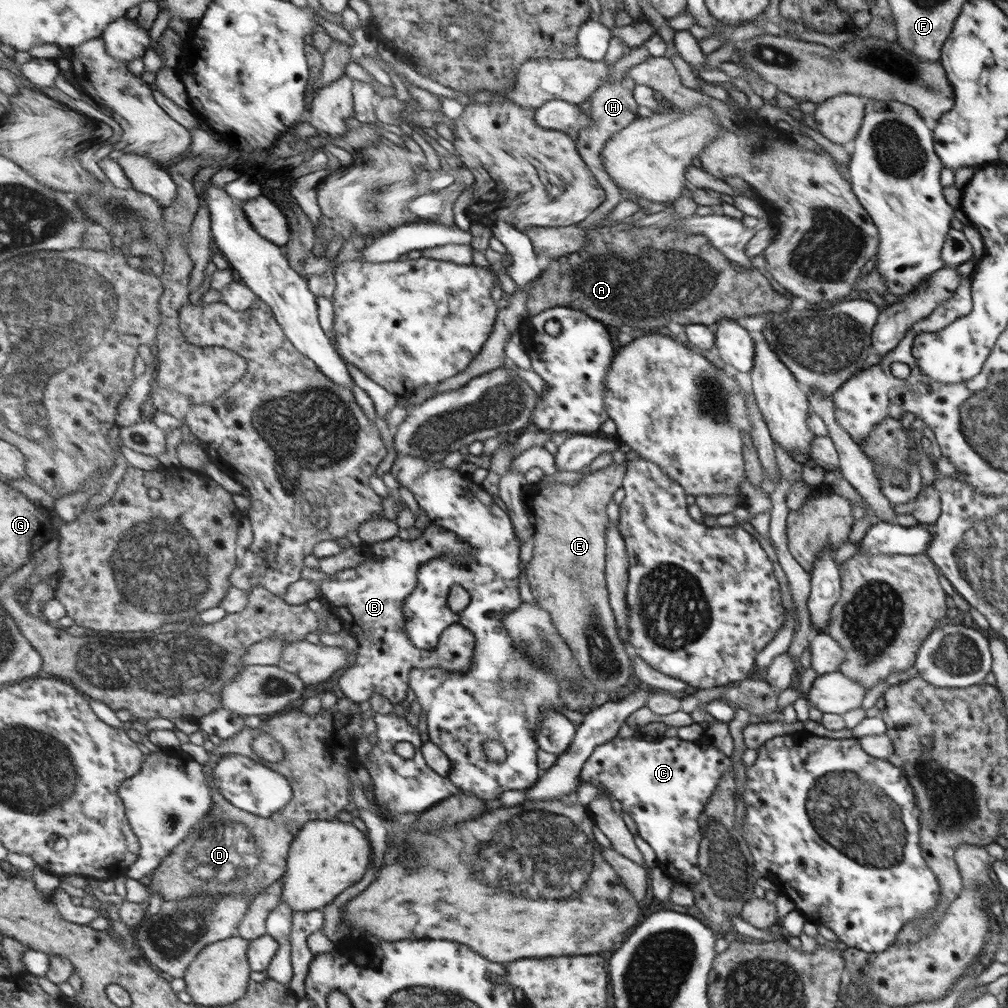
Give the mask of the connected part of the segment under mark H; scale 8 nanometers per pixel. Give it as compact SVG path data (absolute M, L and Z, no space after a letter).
M626 71L626 76L622 79L622 81L611 85L607 78L607 80L605 80L591 96L591 115L593 116L593 124L584 130L578 131L579 136L575 141L576 150L580 154L588 169L591 171L592 175L604 190L606 200L597 210L594 210L582 224L576 224L576 227L583 226L586 229L592 228L593 225L600 223L601 220L604 220L604 218L606 218L606 214L612 212L618 204L624 201L623 194L614 182L612 182L612 179L608 176L608 173L604 170L601 154L602 148L604 148L604 143L608 142L608 140L612 137L612 134L622 130L625 126L628 126L631 122L634 122L639 118L636 111L638 105L632 96L632 91L635 85L635 82L627 75Z

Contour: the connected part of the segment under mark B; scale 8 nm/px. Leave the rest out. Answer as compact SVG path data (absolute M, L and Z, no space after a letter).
M430 524L420 537L412 541L407 540L402 534L396 535L387 541L364 545L360 564L354 568L343 570L338 574L330 574L324 580L325 598L328 600L332 613L336 614L337 610L348 608L348 622L350 622L350 614L352 614L354 616L354 630L358 628L356 630L358 635L354 635L354 631L350 632L359 642L357 663L352 668L348 668L339 681L339 685L348 699L356 702L356 704L361 704L370 702L372 694L376 693L388 699L393 705L401 704L404 696L406 696L406 690L408 690L408 672L412 672L414 669L436 668L453 673L460 671L468 673L470 671L470 663L472 663L472 654L474 653L474 644L476 642L472 632L460 624L451 624L440 635L438 646L433 652L420 651L420 649L412 645L408 635L406 635L406 619L404 619L403 613L404 599L417 585L417 570L419 566L424 565L425 562L432 558L441 556L459 561L462 554L469 552L469 550L471 550L470 544L459 539L454 532L444 530L442 526Z

